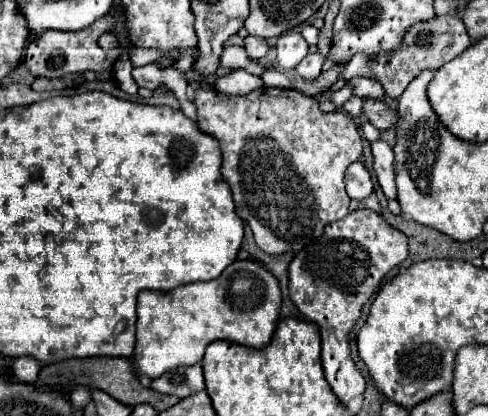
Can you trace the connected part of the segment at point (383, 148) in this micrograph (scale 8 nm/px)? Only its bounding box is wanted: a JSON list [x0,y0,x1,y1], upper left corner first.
[372,140,396,200]

